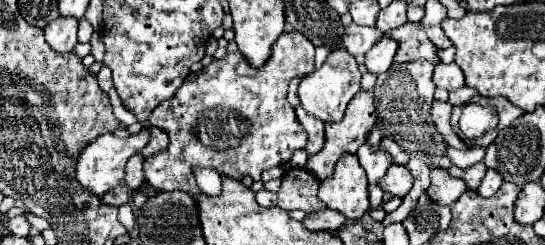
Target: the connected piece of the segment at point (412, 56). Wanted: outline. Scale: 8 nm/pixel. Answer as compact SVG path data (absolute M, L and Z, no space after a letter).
M407 21L405 25L397 27L395 31L387 33L391 39L399 41L399 51L395 55L397 63L411 63L411 61L429 61L439 65L441 59L437 55L437 47L427 39L423 27L419 23Z

